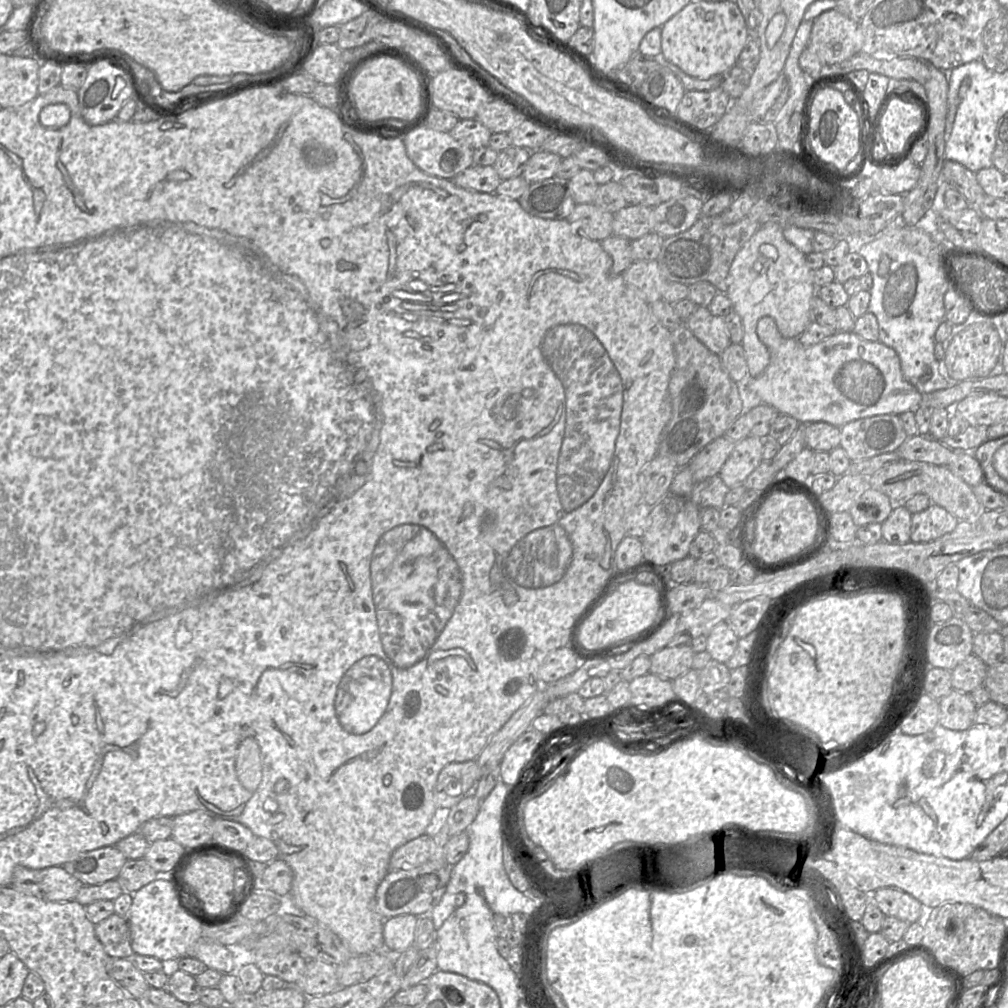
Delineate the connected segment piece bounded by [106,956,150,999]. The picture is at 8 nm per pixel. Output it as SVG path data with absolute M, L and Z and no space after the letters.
M108 956L106 971L116 984L135 999L142 997L150 988L144 974L138 970L132 959Z

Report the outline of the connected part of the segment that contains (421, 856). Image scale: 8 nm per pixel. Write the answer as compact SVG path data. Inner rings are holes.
M423 834L399 846L391 855L389 871L412 869L429 861L431 835Z

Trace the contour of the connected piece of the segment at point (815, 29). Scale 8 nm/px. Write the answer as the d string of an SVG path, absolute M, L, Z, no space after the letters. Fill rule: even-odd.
M836 8L823 12L813 21L808 49L815 53L823 65L834 65L845 61L862 48L862 34L859 21L854 21Z

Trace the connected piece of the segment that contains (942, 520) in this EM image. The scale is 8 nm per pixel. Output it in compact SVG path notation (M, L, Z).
M931 504L927 509L912 514L910 541L930 542L952 532L959 520L943 507Z

